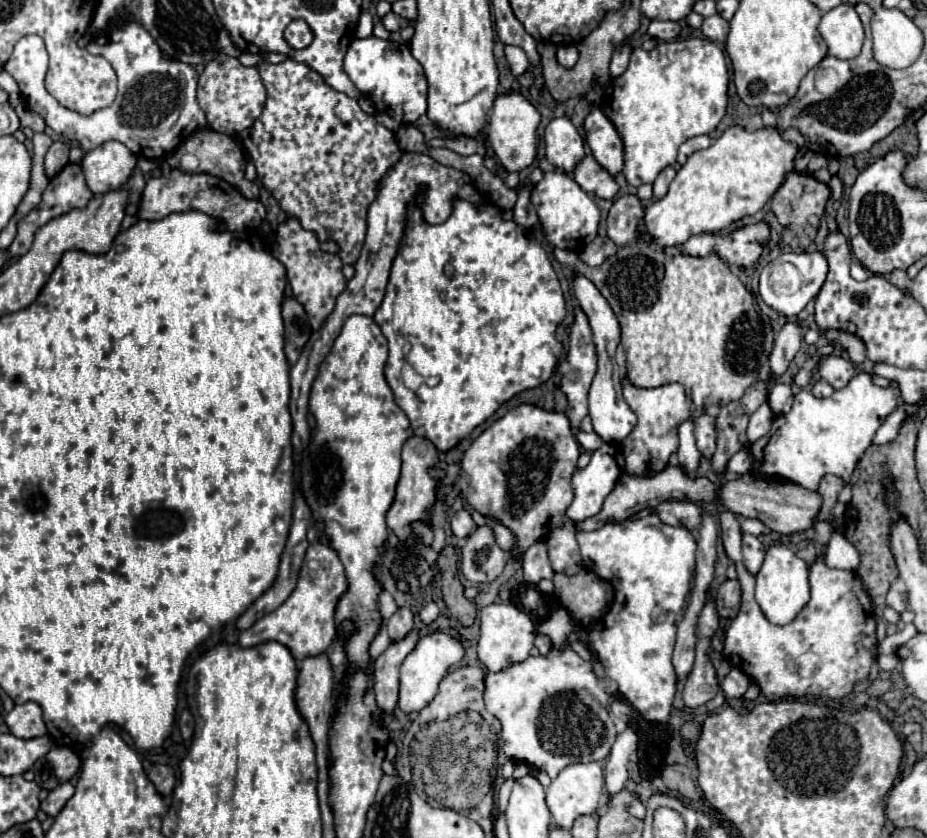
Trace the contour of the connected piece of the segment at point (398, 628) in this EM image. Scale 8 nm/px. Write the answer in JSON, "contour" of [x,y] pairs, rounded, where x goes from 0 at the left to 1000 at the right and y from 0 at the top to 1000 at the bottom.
{"contour":[[[430,726],[417,745],[417,754],[422,764],[433,764],[439,754],[446,752],[446,730],[441,726]]]}

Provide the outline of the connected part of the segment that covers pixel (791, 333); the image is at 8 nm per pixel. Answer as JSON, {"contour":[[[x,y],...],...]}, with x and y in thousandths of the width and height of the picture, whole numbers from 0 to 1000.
{"contour":[[[849,384],[845,394],[838,399],[830,425],[830,437],[834,439],[836,446],[845,446],[849,442],[849,437],[853,434],[855,425],[864,413],[864,406],[866,406],[866,391],[860,389],[860,384]]]}

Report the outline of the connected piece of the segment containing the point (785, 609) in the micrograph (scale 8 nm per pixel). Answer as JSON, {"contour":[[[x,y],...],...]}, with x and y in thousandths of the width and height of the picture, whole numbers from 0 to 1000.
{"contour":[[[836,649],[827,654],[825,671],[817,683],[817,704],[814,716],[819,718],[823,733],[834,745],[851,745],[864,726],[873,718],[873,695],[871,695],[871,673],[860,666],[849,652]]]}

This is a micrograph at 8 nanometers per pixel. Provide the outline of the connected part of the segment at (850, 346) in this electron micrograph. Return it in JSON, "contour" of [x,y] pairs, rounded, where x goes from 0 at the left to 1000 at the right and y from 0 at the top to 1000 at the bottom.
{"contour":[[[892,394],[890,401],[892,401],[894,408],[903,408],[903,411],[907,411],[914,419],[917,430],[920,430],[921,434],[933,432],[933,427],[935,427],[933,411],[931,411],[931,406],[924,403],[922,399],[907,396],[907,394]]]}

